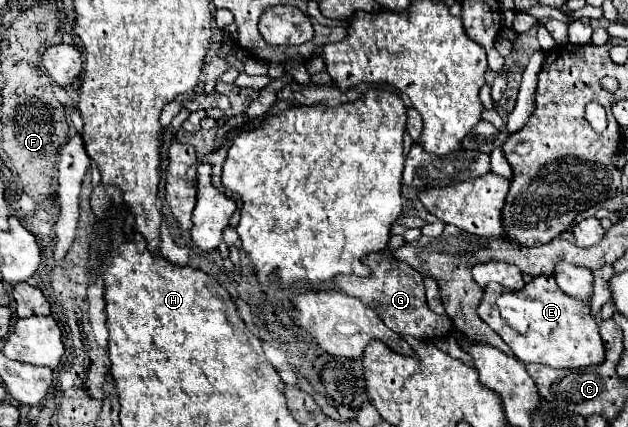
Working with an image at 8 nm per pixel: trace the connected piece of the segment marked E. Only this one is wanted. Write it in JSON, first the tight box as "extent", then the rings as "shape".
{"extent":[479,276,605,368],"shape":[[[537,276],[517,292],[489,284],[479,306],[479,316],[503,338],[523,364],[539,362],[551,368],[583,368],[597,366],[605,360],[603,340],[591,308],[567,296],[551,276]]]}

